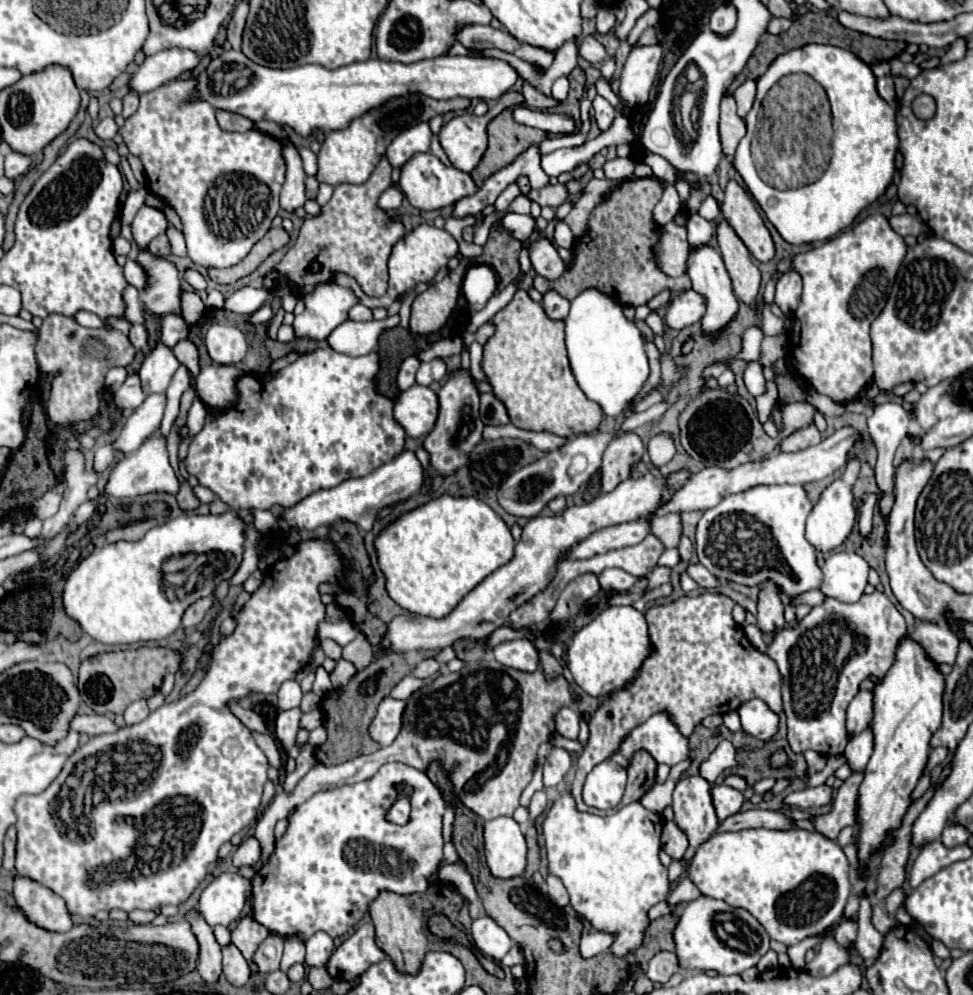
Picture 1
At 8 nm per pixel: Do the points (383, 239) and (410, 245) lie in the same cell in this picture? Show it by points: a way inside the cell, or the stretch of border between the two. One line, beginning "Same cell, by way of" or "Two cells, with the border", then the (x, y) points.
Two cells, with the border (382, 295), (386, 294), (389, 287), (388, 263), (390, 255), (394, 250), (394, 245), (400, 239), (403, 239), (407, 232)

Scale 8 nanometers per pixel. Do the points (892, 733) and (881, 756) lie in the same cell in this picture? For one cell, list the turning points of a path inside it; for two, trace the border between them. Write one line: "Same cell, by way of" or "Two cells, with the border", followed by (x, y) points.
Same cell, by way of (883, 743)

